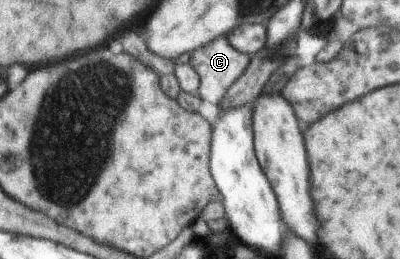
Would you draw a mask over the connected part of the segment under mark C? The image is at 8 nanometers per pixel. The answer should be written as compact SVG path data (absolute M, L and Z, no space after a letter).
M226 36L216 38L192 53L190 63L201 79L200 100L219 104L252 61L239 52Z

